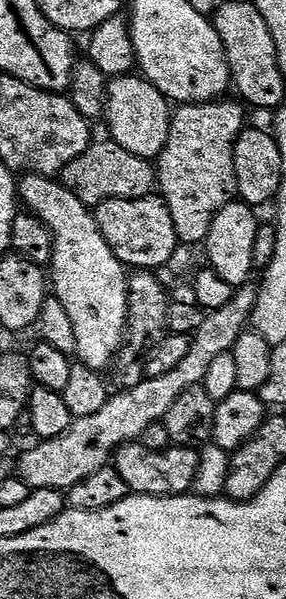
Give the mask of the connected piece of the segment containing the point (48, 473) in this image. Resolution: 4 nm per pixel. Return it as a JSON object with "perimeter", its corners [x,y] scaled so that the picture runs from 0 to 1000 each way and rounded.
{"perimeter":[[[867,471],[822,482],[815,497],[773,511],[773,518],[727,521],[713,526],[703,544],[668,561],[661,591],[633,598],[633,611],[605,611],[591,624],[563,624],[563,631],[531,634],[500,631],[483,641],[434,646],[434,654],[392,659],[339,684],[339,691],[311,691],[311,698],[262,701],[213,725],[182,735],[136,735],[126,748],[108,748],[59,768],[59,793],[112,815],[252,815],[283,798],[311,798],[311,791],[339,791],[339,785],[378,780],[392,773],[409,750],[427,741],[483,736],[493,725],[521,711],[559,706],[570,693],[675,644],[706,641],[717,624],[731,624],[731,611],[762,594],[808,586],[829,564],[867,553],[878,526],[899,511],[906,482],[888,472]]]}

